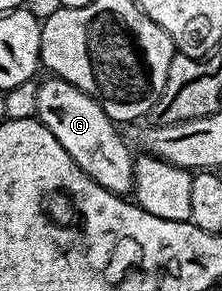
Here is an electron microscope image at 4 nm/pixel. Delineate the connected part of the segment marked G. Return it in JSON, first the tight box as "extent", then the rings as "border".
{"extent":[37,75,135,195],"border":[[[54,75],[40,80],[37,91],[37,120],[65,147],[65,151],[101,187],[127,195],[135,184],[135,157],[118,133],[116,122],[85,91]]]}

